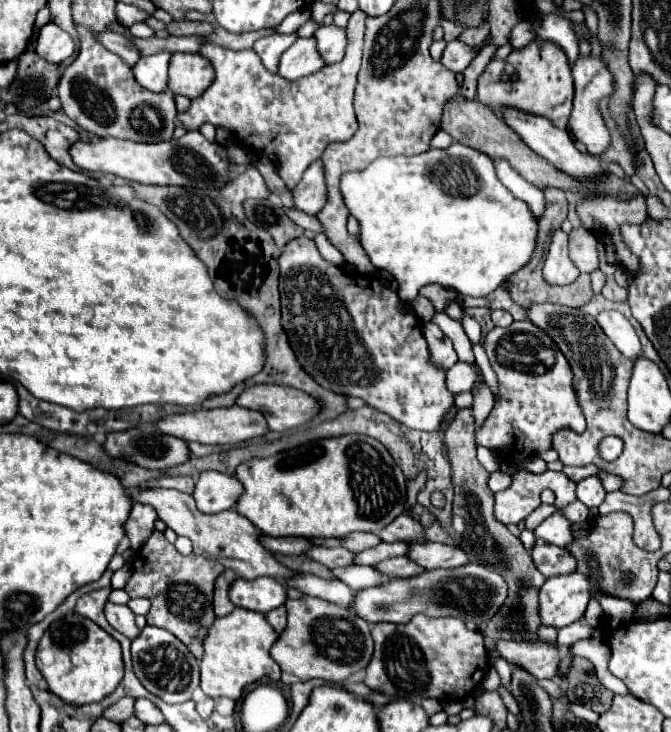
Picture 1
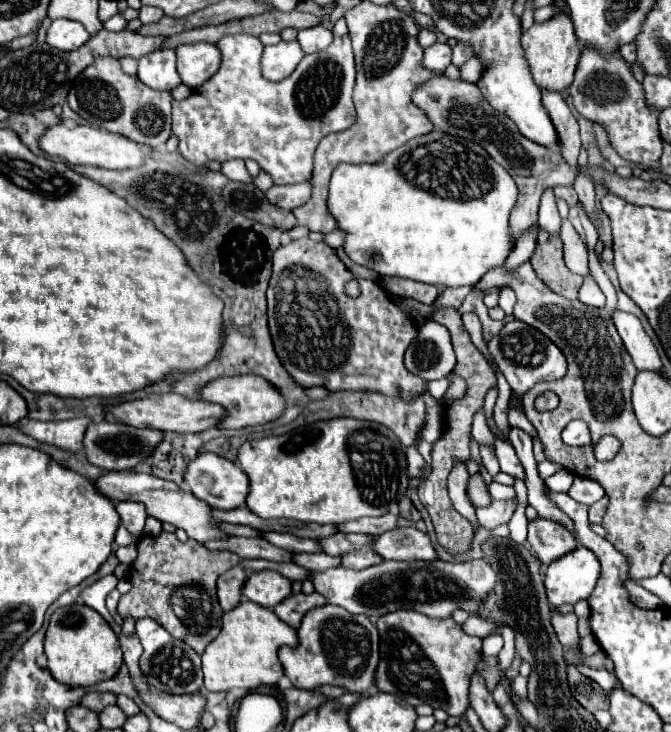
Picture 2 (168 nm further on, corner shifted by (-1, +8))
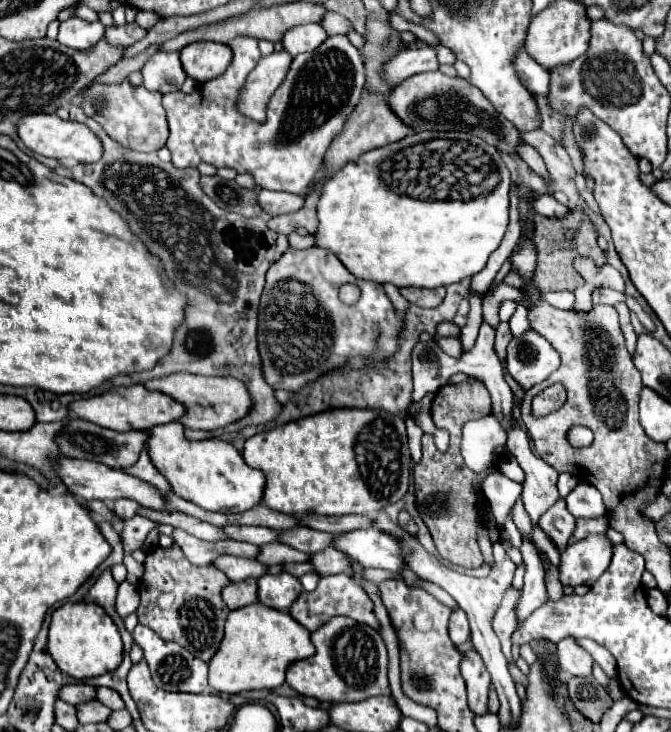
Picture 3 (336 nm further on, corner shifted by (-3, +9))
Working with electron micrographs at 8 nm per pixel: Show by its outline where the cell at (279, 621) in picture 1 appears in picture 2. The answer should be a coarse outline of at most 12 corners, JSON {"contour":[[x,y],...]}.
{"contour":[[320,593],[290,595],[274,613],[298,629],[302,617],[324,607]]}

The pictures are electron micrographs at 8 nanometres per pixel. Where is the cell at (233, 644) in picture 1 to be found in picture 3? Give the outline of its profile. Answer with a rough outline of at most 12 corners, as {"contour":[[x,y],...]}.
{"contour":[[254,602],[228,614],[208,684],[278,688],[312,654],[306,628]]}

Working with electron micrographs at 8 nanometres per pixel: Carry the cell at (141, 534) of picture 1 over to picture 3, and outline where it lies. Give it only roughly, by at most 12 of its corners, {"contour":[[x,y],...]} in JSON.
{"contour":[[116,500],[114,512],[122,518],[134,518],[138,504],[134,500]]}

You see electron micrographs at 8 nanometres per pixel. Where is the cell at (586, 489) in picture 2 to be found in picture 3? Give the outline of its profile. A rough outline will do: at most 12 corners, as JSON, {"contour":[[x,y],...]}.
{"contour":[[588,482],[566,496],[574,518],[606,514],[600,492]]}

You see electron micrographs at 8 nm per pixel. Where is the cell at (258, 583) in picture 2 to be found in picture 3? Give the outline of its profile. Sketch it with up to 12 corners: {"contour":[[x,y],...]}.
{"contour":[[288,572],[258,578],[258,600],[288,610],[302,592]]}

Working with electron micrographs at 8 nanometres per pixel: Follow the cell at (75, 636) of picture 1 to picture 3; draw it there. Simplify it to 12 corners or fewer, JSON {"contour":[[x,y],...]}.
{"contour":[[98,604],[54,610],[48,652],[76,680],[118,668],[116,624]]}

